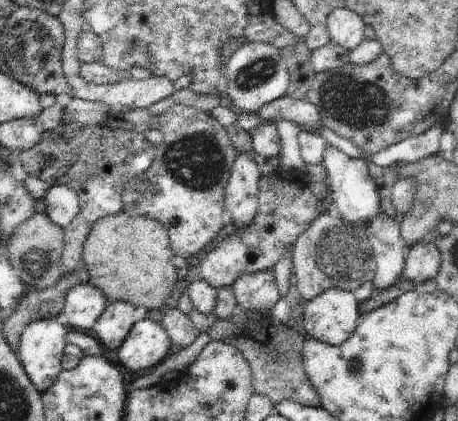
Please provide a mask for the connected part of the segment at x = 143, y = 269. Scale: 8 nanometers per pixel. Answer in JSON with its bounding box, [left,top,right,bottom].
[82,211,178,310]

